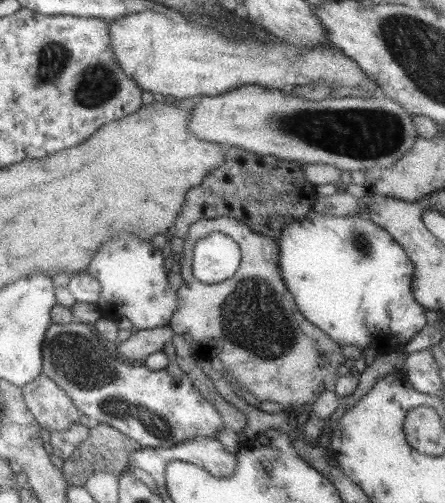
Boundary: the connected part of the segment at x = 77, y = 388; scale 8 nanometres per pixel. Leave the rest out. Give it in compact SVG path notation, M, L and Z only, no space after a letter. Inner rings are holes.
M50 323L41 344L41 352L42 372L67 394L81 414L87 416L91 423L113 426L141 447L169 448L193 437L217 439L218 431L226 430L225 424L221 422L221 414L201 397L191 379L178 367L178 363L171 361L161 370L151 370L141 363L123 361L105 350L104 343L90 323Z

